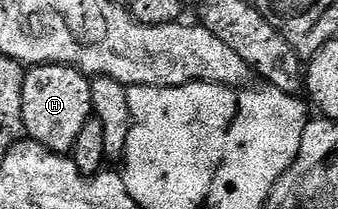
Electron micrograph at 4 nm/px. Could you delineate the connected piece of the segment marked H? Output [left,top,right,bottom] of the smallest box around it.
[22,65,93,154]

